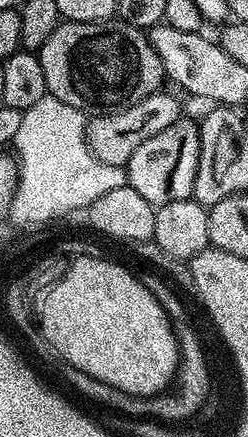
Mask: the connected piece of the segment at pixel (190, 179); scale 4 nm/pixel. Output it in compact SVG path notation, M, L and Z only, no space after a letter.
M181 119L170 127L166 127L166 131L158 131L158 135L154 135L154 139L146 139L146 143L142 143L142 147L138 147L138 151L134 151L134 155L130 155L126 166L127 184L134 191L138 191L138 195L142 195L142 199L146 199L153 207L159 207L171 201L189 200L192 197L194 183L202 168L200 131L199 124L195 125L192 121Z

